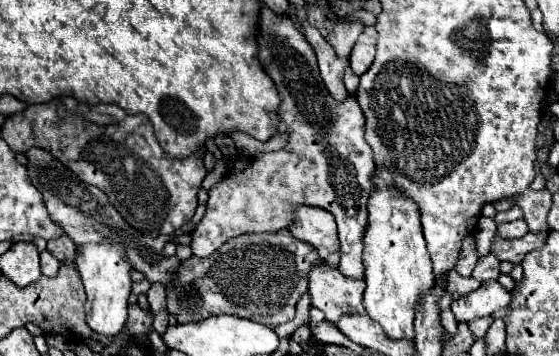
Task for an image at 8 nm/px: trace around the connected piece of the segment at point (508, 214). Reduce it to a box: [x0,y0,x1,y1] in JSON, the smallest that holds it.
[494,205,522,223]

